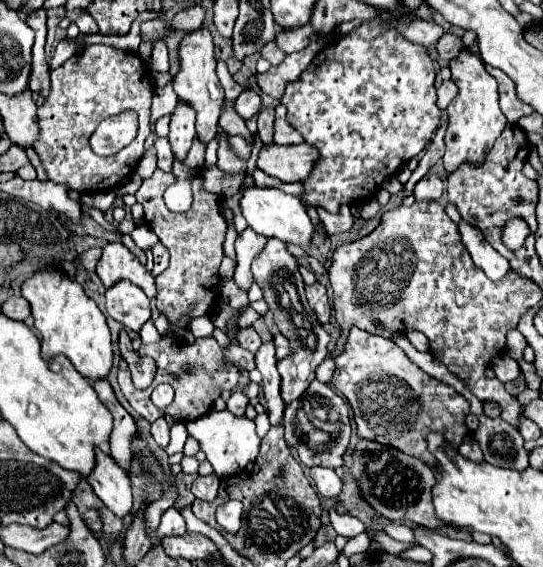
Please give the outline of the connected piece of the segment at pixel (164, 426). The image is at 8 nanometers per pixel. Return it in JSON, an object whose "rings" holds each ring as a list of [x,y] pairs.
{"rings":[[[164,417],[152,423],[152,437],[154,437],[154,441],[156,441],[162,449],[168,445],[168,441],[170,441],[170,427],[168,427],[168,423],[166,423]]]}

